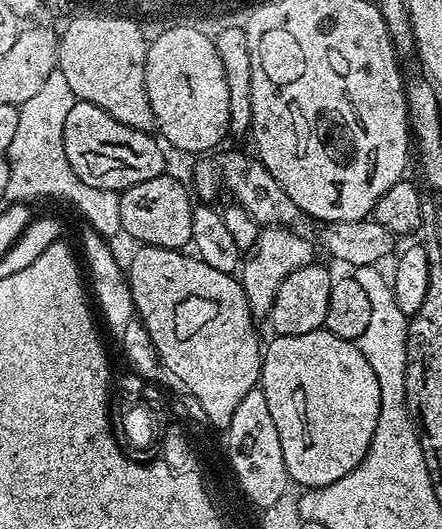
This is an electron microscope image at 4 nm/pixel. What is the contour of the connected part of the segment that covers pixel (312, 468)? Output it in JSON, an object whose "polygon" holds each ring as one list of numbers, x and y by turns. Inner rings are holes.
{"polygon":[[325,329,299,335,274,335,271,340,264,347,260,388,280,437,289,478,302,489,332,485,352,473,372,445,376,421,380,421,380,385,376,373,372,373,372,365,368,365,357,342,336,337]]}

